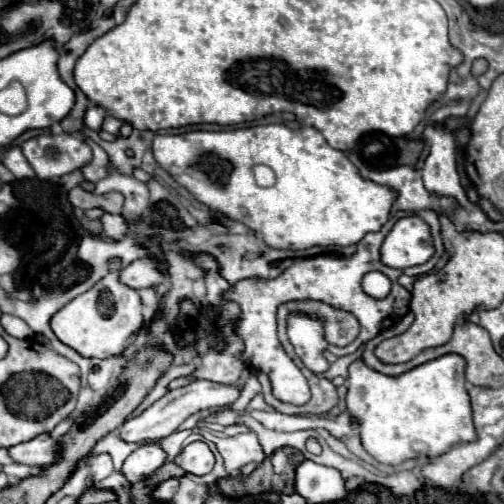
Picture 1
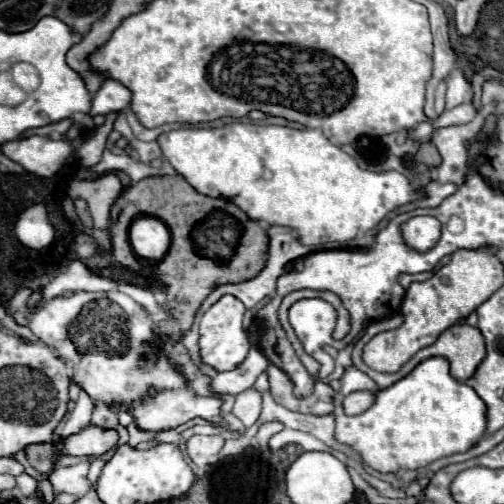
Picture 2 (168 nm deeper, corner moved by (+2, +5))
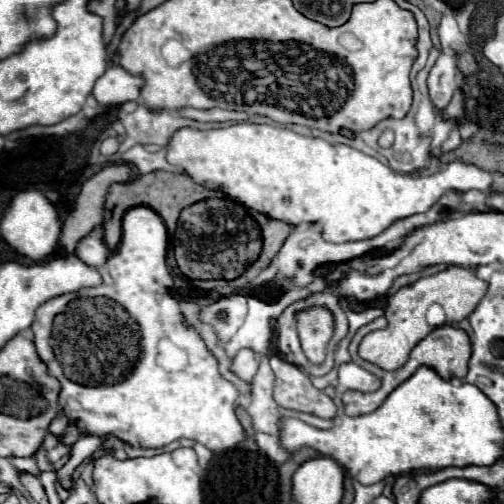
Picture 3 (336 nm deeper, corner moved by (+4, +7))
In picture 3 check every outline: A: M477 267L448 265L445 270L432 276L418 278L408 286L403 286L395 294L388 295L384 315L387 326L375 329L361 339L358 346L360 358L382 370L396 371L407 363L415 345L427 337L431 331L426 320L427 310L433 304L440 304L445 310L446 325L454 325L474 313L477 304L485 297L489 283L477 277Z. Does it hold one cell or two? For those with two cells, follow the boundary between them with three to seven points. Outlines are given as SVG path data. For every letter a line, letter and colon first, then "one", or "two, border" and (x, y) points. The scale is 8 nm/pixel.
A: one

